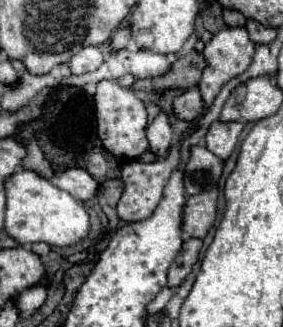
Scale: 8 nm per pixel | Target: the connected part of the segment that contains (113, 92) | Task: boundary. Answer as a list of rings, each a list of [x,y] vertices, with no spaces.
[[[101,80],[95,92],[95,110],[97,110],[97,134],[103,146],[121,160],[131,160],[149,150],[149,142],[145,138],[147,112],[143,102],[135,96],[133,90],[119,86],[113,80]]]

